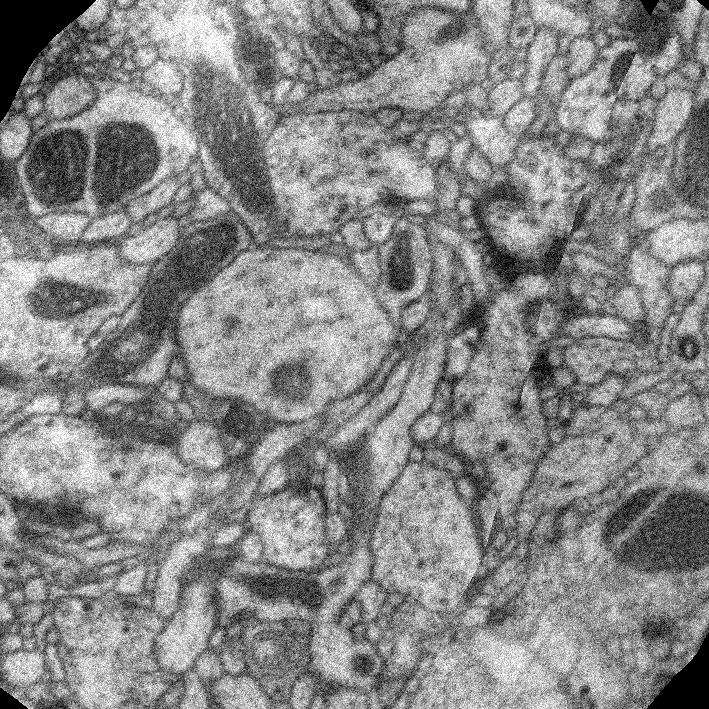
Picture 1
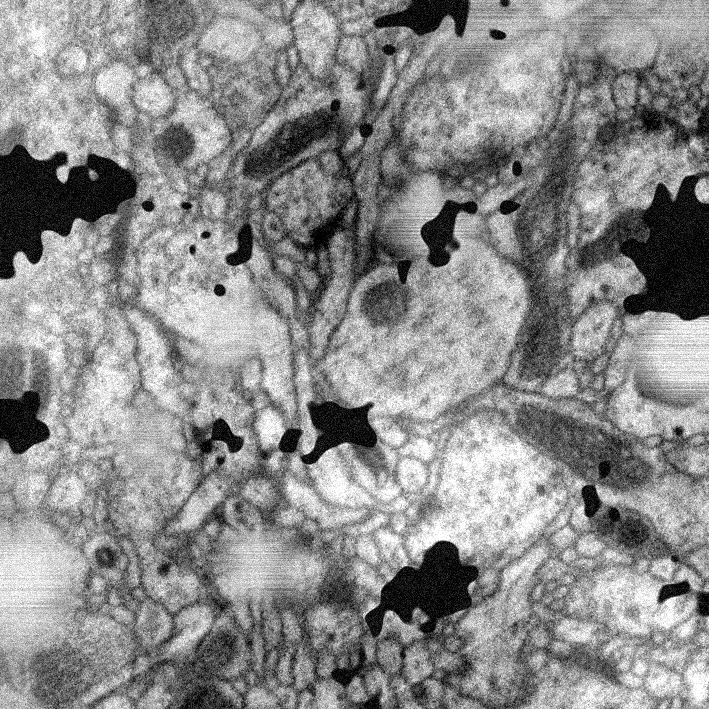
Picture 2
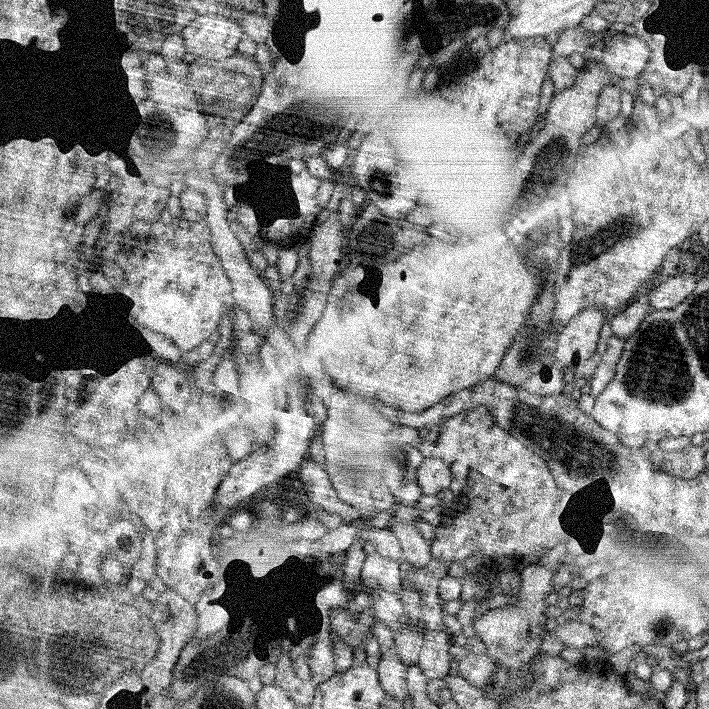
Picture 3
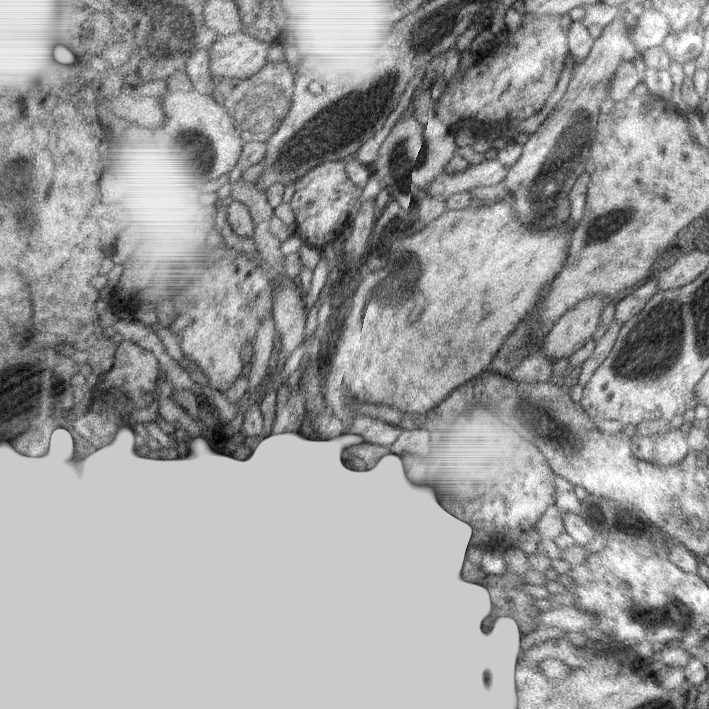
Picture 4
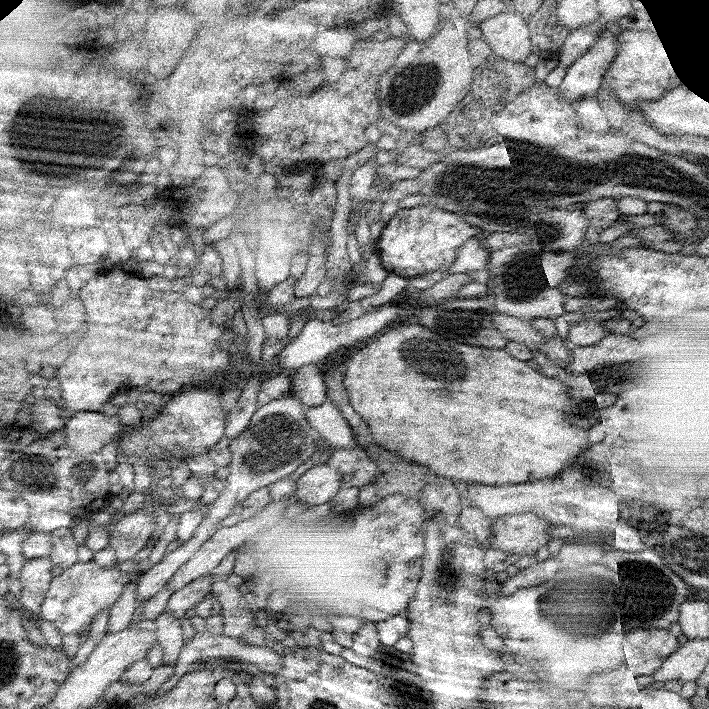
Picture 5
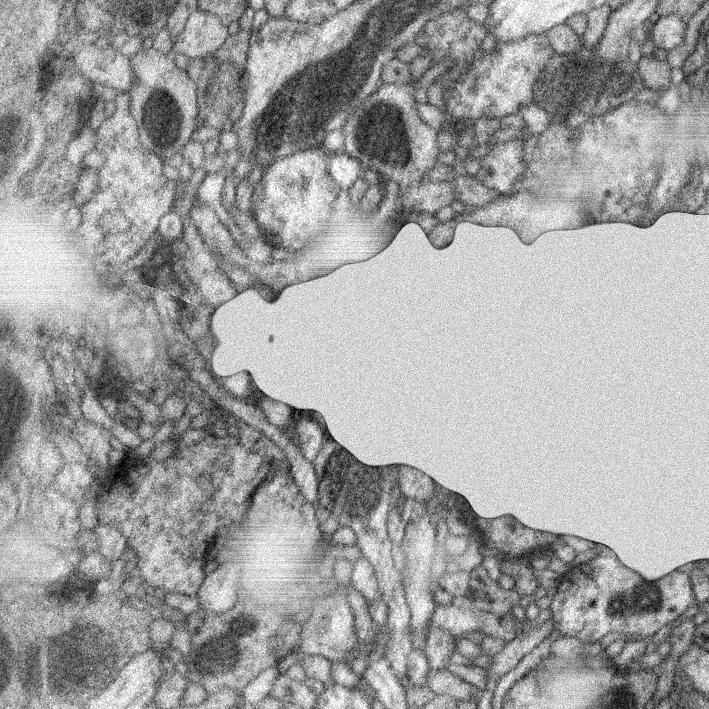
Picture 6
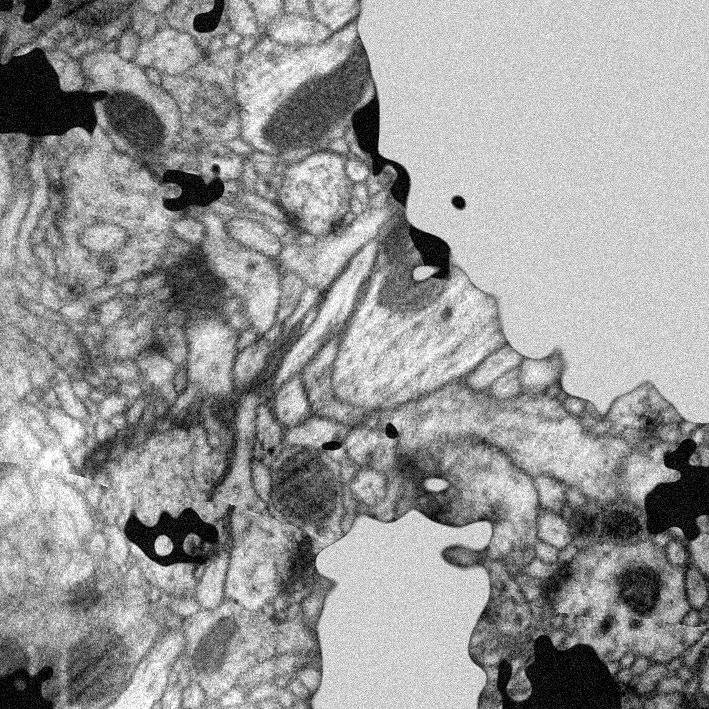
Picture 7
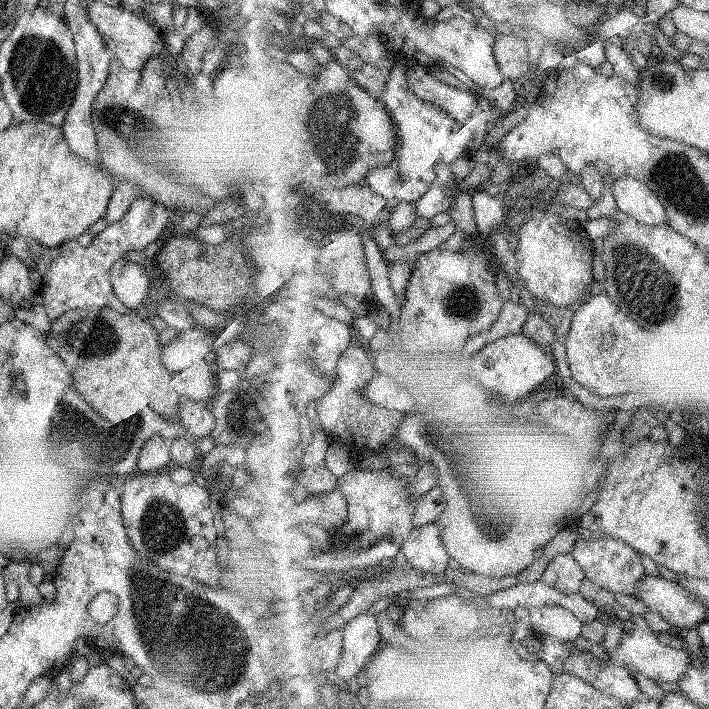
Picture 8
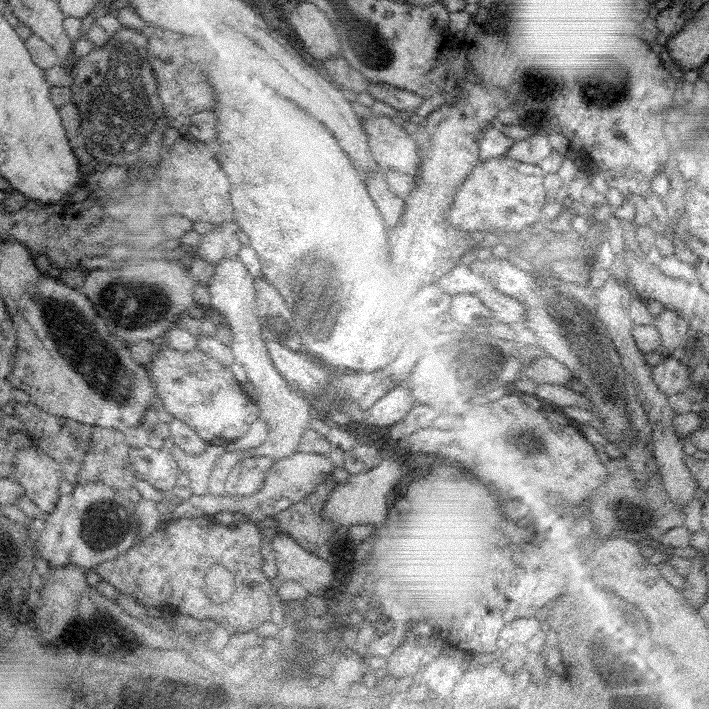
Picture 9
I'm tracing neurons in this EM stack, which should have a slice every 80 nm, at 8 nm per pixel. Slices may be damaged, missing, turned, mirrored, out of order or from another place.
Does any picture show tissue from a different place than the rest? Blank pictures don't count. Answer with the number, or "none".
8

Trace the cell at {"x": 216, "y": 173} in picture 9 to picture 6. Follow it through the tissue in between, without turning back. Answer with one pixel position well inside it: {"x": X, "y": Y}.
{"x": 506, "y": 164}

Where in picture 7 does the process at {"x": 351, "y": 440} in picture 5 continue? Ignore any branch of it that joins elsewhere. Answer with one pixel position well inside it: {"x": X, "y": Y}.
{"x": 313, "y": 432}

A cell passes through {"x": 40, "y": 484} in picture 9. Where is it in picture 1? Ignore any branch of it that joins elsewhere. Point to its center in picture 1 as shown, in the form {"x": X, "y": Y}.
{"x": 243, "y": 700}

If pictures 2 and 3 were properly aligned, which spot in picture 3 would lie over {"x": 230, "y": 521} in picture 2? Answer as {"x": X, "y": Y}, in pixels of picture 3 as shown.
{"x": 252, "y": 515}

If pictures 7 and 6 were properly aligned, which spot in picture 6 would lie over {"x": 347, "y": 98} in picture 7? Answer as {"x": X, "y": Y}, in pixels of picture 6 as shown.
{"x": 348, "y": 81}

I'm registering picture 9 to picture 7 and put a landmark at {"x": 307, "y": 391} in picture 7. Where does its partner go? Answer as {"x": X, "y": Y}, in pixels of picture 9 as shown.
{"x": 389, "y": 389}

